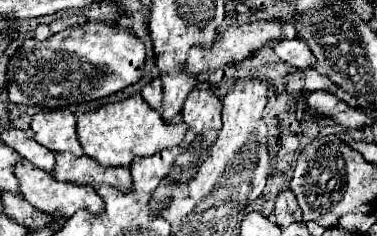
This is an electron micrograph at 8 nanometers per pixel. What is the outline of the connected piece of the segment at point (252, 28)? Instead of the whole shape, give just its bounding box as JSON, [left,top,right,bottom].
[187,20,283,74]

